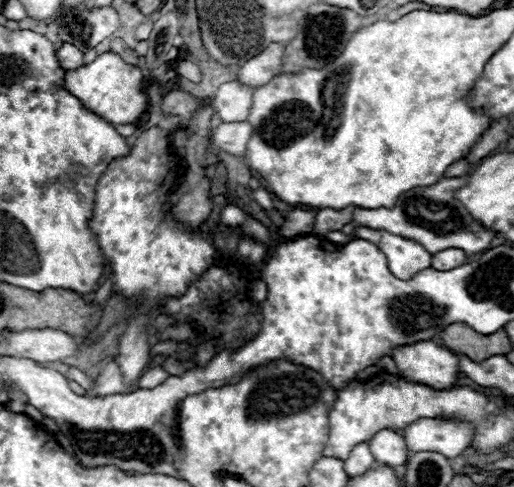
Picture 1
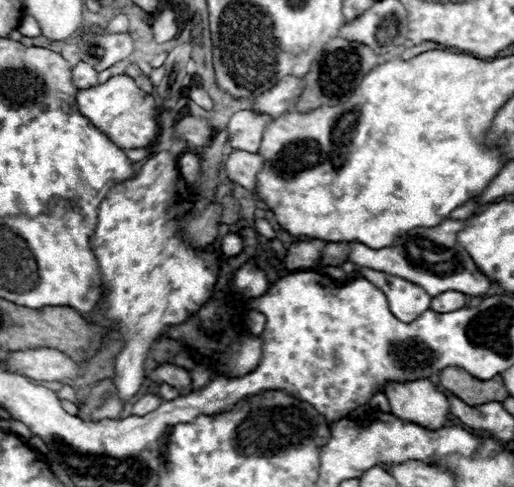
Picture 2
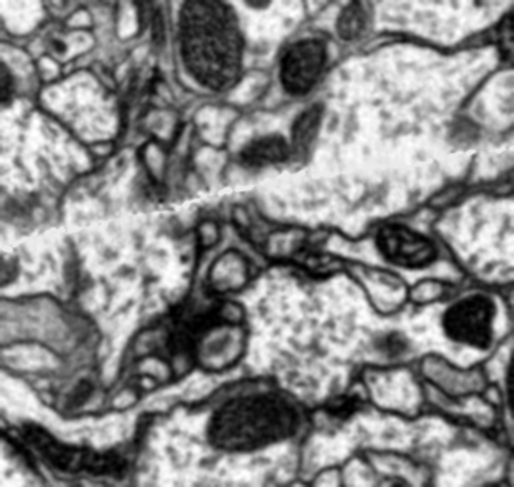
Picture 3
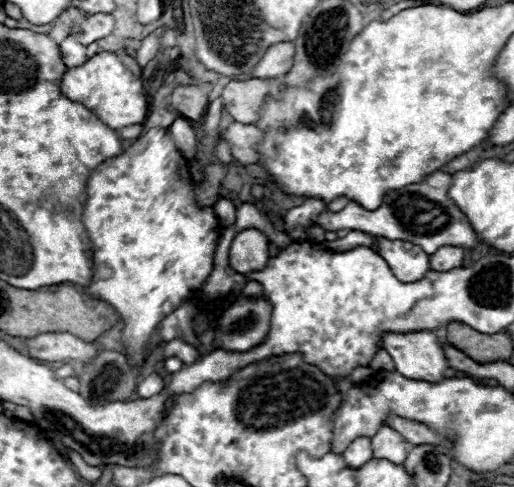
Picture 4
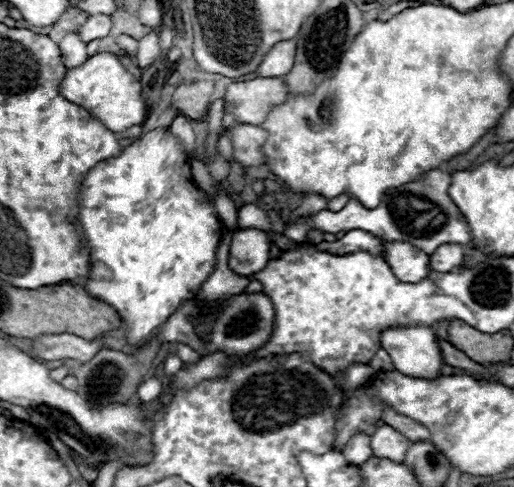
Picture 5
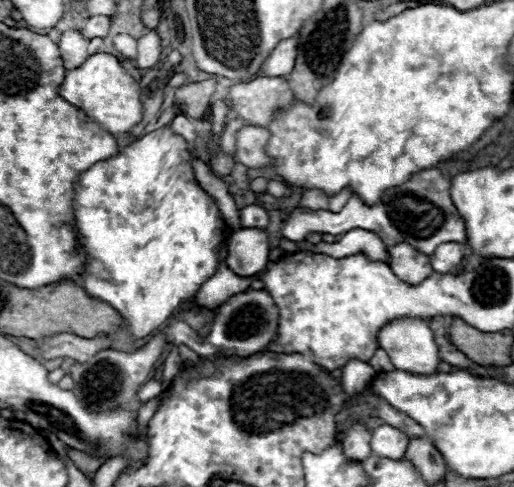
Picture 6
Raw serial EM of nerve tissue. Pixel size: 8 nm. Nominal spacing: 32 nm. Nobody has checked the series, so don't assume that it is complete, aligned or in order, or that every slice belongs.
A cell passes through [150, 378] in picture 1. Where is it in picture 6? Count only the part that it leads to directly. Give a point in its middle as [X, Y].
[151, 390]

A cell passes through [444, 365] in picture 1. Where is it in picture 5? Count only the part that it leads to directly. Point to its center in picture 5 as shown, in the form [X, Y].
[414, 351]

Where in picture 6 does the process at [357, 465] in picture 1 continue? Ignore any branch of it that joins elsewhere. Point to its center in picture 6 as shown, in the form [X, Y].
[357, 446]

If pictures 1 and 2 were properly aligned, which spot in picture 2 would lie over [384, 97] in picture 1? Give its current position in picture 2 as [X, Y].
[394, 136]

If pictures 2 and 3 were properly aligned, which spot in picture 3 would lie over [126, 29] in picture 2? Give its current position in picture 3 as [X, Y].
[89, 23]

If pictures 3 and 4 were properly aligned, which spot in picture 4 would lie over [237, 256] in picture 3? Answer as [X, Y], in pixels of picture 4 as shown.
[256, 234]

